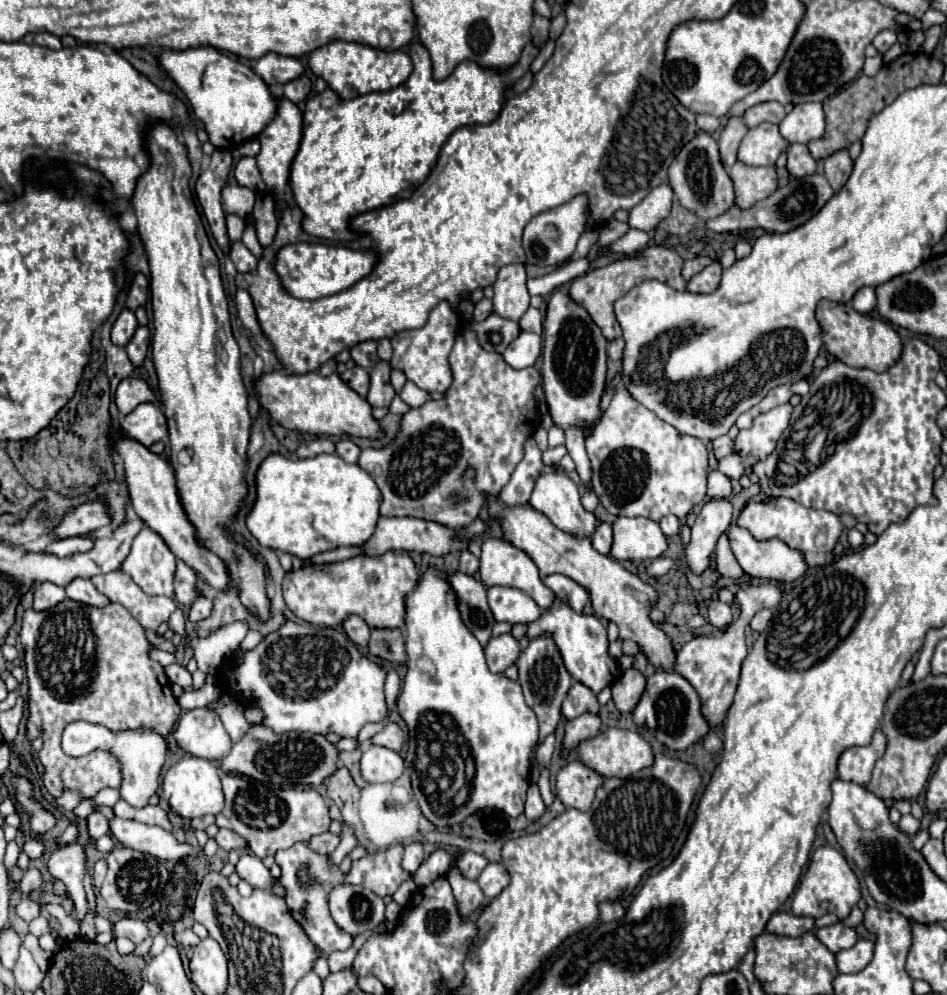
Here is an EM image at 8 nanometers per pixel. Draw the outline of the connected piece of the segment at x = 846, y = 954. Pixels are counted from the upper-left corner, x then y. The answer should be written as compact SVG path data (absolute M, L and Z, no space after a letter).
M860 939L854 947L836 953L838 971L840 973L858 973L858 971L862 971L870 963L872 951L874 951L874 943L868 941L868 939Z

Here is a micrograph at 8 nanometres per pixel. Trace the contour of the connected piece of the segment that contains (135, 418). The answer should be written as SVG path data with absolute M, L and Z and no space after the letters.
M142 403L140 407L136 407L136 411L126 415L122 421L122 431L146 447L166 439L168 435L166 417L154 403Z

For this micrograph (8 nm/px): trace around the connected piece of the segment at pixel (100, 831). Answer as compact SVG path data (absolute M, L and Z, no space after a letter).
M94 811L94 813L88 817L88 833L90 833L94 839L100 839L100 837L106 835L108 831L110 831L108 819L106 819L100 811Z

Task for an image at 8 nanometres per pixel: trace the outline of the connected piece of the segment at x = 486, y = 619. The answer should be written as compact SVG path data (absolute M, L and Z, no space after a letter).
M450 573L446 581L452 585L458 601L458 611L462 615L464 625L474 633L474 637L486 645L492 635L494 617L486 601L486 587L472 575L466 573Z

